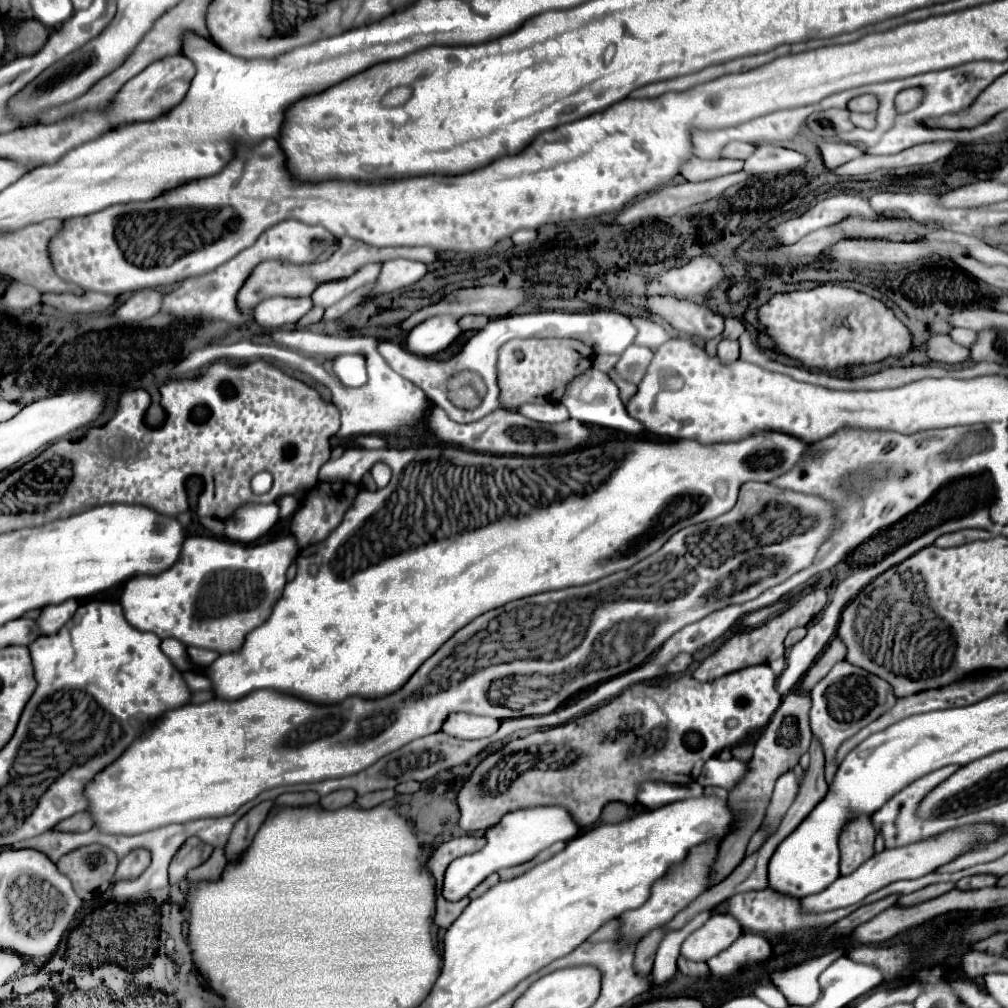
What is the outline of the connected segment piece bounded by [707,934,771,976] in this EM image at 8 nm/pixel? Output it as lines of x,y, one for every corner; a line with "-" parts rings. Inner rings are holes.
741,934
741,938
737,938
737,942
733,942
719,956
711,958
707,964
715,976
731,976
743,964
765,960
765,958
769,958
769,954
771,954
769,942
763,936

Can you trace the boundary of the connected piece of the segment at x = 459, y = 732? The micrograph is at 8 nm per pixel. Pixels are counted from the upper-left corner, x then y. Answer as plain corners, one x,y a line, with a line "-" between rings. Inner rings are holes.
451,714
443,724
443,732
455,738
465,740
479,740
489,738
499,730
501,722
489,716
475,716
475,714

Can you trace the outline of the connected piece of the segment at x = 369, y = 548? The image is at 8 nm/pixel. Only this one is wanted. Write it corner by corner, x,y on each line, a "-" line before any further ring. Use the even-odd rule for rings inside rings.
759,432
759,434
753,434
753,436
749,436
749,438
743,438
743,440
737,440
737,442
727,442
727,444
699,444
699,442
695,442
695,440
685,440
685,438
681,438
681,440
653,440
653,438
645,438
645,440
637,440
637,438
635,438
635,440
633,440
633,438
627,438
627,440
611,440
611,442
605,442
605,444
597,444
597,446
585,446
585,448
583,448
583,450
573,450
573,452
569,452
569,454
553,454
553,456
527,456
527,458
523,458
523,456
493,456
493,454
475,454
475,452
469,452
469,450
461,450
461,448
455,448
455,446
439,446
439,444
435,444
435,446
425,446
425,448
415,448
415,447
410,447
410,448
407,448
407,449
402,449
402,450
399,450
399,449
394,449
394,448
385,448
385,449
381,449
381,450
365,450
365,448
359,448
359,447
348,447
348,448
347,448
347,450
345,450
345,454
343,454
343,456
341,456
341,458
337,458
337,460
329,460
329,462
325,462
325,464
323,464
323,466
321,466
321,470
319,470
319,480
321,480
321,482
323,482
323,480
327,480
327,482
335,482
335,480
341,480
341,482
361,482
361,478
363,478
363,474
365,474
365,472
369,472
369,470
371,470
371,468
373,468
373,466
375,466
375,464
377,464
377,462
385,462
385,464
387,464
387,466
389,466
389,468
391,468
391,472
393,472
393,478
391,478
391,482
389,482
389,486
385,486
385,488
381,488
381,490
361,490
361,492
359,492
359,496
357,496
357,498
355,498
355,502
353,502
353,506
351,506
351,510
347,510
347,514
345,514
345,518
343,518
343,522
341,522
341,524
339,524
339,526
337,526
337,530
335,530
335,532
331,532
331,534
329,534
329,538
327,538
327,540
323,540
323,542
321,542
321,544
315,544
315,546
309,546
309,548
305,548
305,550
301,550
301,556
299,556
299,572
297,572
297,576
295,576
295,580
291,580
291,582
289,582
289,584
287,584
287,586
285,586
285,592
283,592
283,596
281,596
281,600
279,600
279,602
277,602
277,604
275,604
275,608
273,608
273,612
271,612
271,618
269,618
269,620
267,620
267,622
265,622
265,624
263,624
263,626
259,626
259,630
253,630
253,632
251,632
251,634
249,634
249,636
247,636
247,646
243,646
243,650
239,650
239,654
221,654
221,656
219,656
219,658
217,658
217,660
215,660
215,662
213,662
213,664
211,664
211,666
209,666
209,668
207,668
207,676
209,676
209,678
211,678
211,680
213,680
213,684
215,684
215,696
217,696
217,698
223,698
223,700
239,700
239,698
243,698
243,696
247,696
247,694
249,694
249,692
253,692
253,690
259,690
259,688
273,688
273,690
277,690
277,692
287,692
287,694
293,694
293,696
299,696
299,698
305,698
305,700
309,700
309,702
317,702
317,704
337,704
337,702
341,702
341,700
345,700
345,698
349,698
349,696
363,696
363,698
381,698
381,696
385,696
385,694
391,694
391,692
395,692
395,690
399,690
399,688
401,688
401,686
403,686
403,684
405,684
405,682
407,682
407,680
409,680
409,678
411,678
411,674
413,674
413,672
415,672
415,670
417,670
417,668
419,668
419,666
421,666
421,664
423,664
423,662
425,662
425,660
427,660
427,658
429,658
429,656
431,656
431,654
435,654
435,652
437,652
437,650
439,650
439,648
441,648
441,644
445,644
445,642
447,642
447,640
449,640
449,638
451,638
451,636
453,636
453,634
455,634
455,632
457,632
457,630
461,630
461,628
463,628
463,626
467,626
467,624
469,624
469,622
471,622
471,620
475,620
475,618
477,618
477,616
481,616
481,614
485,614
485,612
489,612
489,610
493,610
493,608
501,608
501,606
505,606
505,604
507,604
507,602
513,602
513,600
519,600
519,598
527,598
527,596
533,596
533,594
539,594
539,592
549,592
549,590
561,590
561,588
567,588
567,586
583,586
583,584
587,584
587,582
593,582
593,580
599,580
599,578
603,578
603,576
607,576
607,574
613,574
613,572
619,572
619,570
625,570
625,568
631,568
631,566
633,566
633,564
635,564
635,562
641,562
641,560
643,560
643,558
647,558
647,556
651,556
651,554
653,554
653,552
657,552
657,550
659,550
659,548
661,548
661,546
663,546
663,542
667,542
667,540
669,540
669,538
671,538
671,536
673,536
673,534
675,534
675,532
677,532
677,530
679,530
679,528
683,528
683,526
691,526
691,524
699,524
699,522
705,522
705,520
713,520
713,518
717,518
717,516
721,516
721,514
725,514
725,512
729,512
729,510
731,510
731,508
733,508
733,506
735,506
735,502
737,502
737,498
735,498
735,492
737,492
737,494
739,494
739,488
741,488
741,486
743,486
743,484
745,484
745,482
749,482
749,480
759,480
759,482
771,482
771,480
773,480
773,478
779,478
779,476
781,476
781,474
785,474
785,472
789,472
789,470
791,470
791,468
795,468
795,466
797,466
797,464
799,464
799,462
801,462
801,458
803,458
803,452
805,452
805,450
807,450
807,448
809,448
809,444
807,444
807,442
805,442
805,440
801,440
801,438
793,438
793,436
789,436
789,434
783,434
783,432
-
755,452
757,452
757,460
759,460
759,458
763,458
763,456
779,456
779,460
777,460
777,462
775,462
775,466
771,466
771,468
769,468
769,466
759,466
759,462
753,462
753,458
755,458
-
435,460
439,460
439,462
441,462
441,480
451,480
451,482
455,482
455,484
453,484
453,486
455,486
455,488
461,488
461,486
467,486
467,482
465,482
465,480
467,480
467,476
465,476
465,474
463,474
463,470
471,470
471,472
469,472
469,474
479,474
479,476
477,476
477,478
471,478
471,482
469,482
469,486
477,486
477,488
481,488
481,492
483,492
483,490
487,490
487,488
491,488
491,486
493,486
493,488
497,488
497,486
495,486
495,474
503,474
503,472
505,472
505,468
507,468
507,470
511,470
511,472
515,472
515,474
517,474
517,476
519,476
519,474
521,474
521,482
537,482
537,484
535,484
535,486
537,486
537,488
533,488
533,490
537,490
537,498
535,498
535,500
533,500
533,504
531,504
531,506
529,506
529,510
525,510
525,508
521,508
521,512
517,512
517,514
515,514
515,512
509,512
509,510
507,510
507,508
505,508
505,512
501,512
501,510
499,510
499,514
497,514
497,518
495,518
495,520
489,520
489,524
485,524
485,526
479,526
479,528
467,528
467,530
463,530
463,532
457,532
457,534
451,534
451,536
447,536
447,538
435,538
435,534
433,534
433,538
431,538
431,540
429,540
429,542
425,542
425,544
419,544
419,546
415,546
415,534
417,534
417,532
413,532
413,530
415,530
415,518
413,518
413,514
415,514
415,494
417,494
417,492
415,492
415,490
413,490
413,494
411,494
411,492
409,492
409,486
407,486
407,482
405,482
405,480
409,480
409,478
407,478
407,476
411,476
411,474
413,474
413,476
415,476
415,474
417,474
417,476
421,476
421,474
423,474
423,472
425,472
425,470
423,470
423,468
427,468
427,472
429,472
429,470
431,470
431,476
433,476
433,468
431,468
431,466
433,466
433,464
431,464
431,462
435,462

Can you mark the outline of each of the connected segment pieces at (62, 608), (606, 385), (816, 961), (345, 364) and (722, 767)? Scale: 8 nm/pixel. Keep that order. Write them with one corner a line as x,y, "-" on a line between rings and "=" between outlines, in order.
63,602
59,606
47,606
47,610
43,610
41,616
37,618
37,626
41,634
43,636
57,634
57,630
75,614
77,606
79,606
77,602
=
589,368
583,374
579,374
577,378
573,378
567,384
565,394
561,396
561,404
569,410
571,418
575,418
583,424
597,424
603,428
621,430
625,434
643,436
643,430
639,430
639,422
633,422
633,418
627,416
627,410
619,398
619,388
615,386
615,382
611,382
611,378
597,368
=
835,948
823,956
805,960
787,970
771,972
769,978
773,986
787,998
791,1006
811,1006
819,998
819,974
845,954
843,948
=
341,354
335,358
333,370
339,374
339,380
349,388
359,388
367,384
365,358
359,354
=
709,758
703,766
701,776
697,782
701,786
721,786
725,790
731,790
747,772
747,764
739,762
735,758
723,762
719,758

